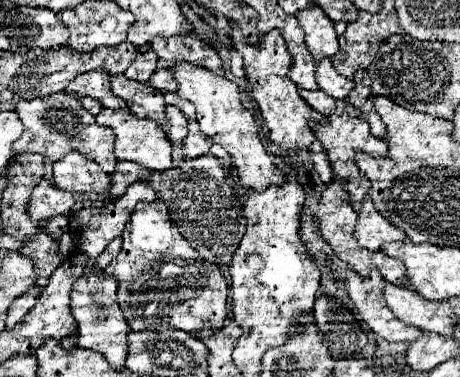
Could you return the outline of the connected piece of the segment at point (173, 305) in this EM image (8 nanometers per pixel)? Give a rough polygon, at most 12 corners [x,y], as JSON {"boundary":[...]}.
{"boundary":[[163,201],[137,203],[117,279],[135,331],[219,331],[229,287]]}

